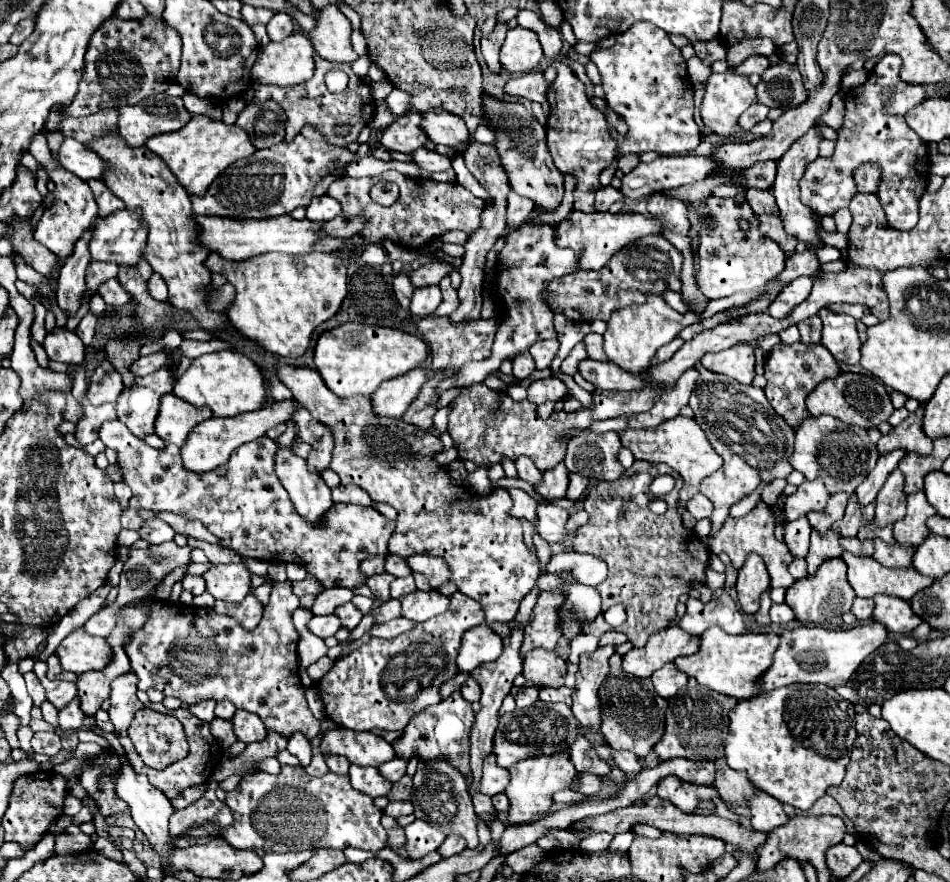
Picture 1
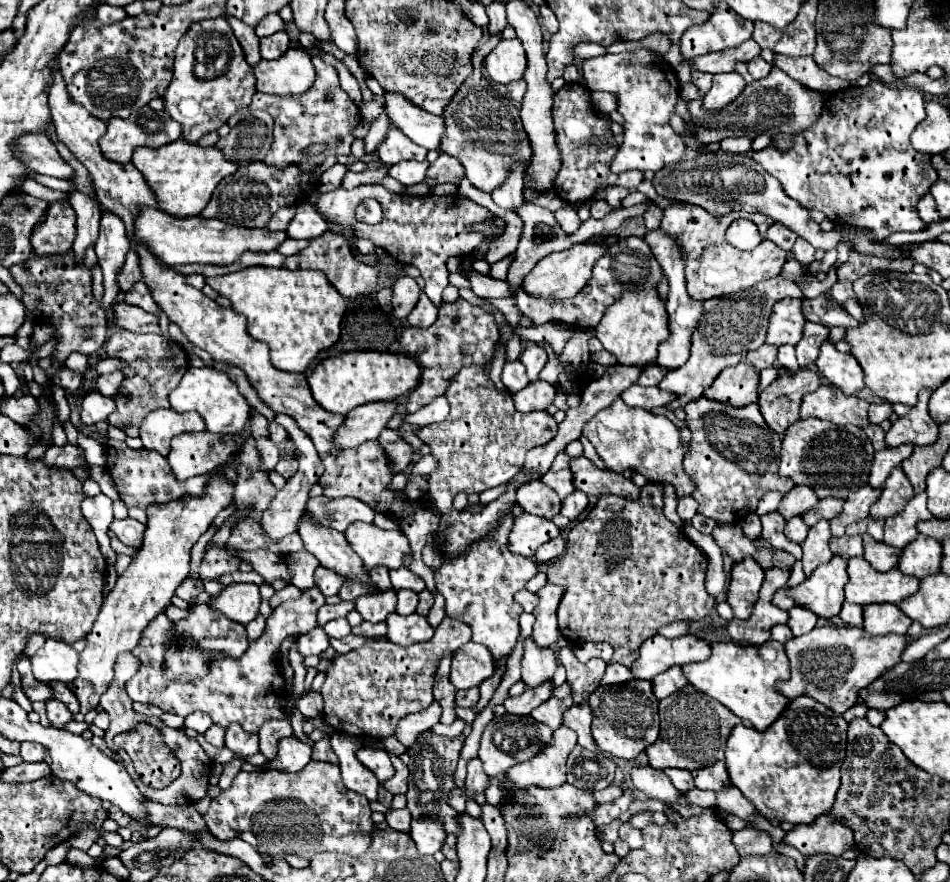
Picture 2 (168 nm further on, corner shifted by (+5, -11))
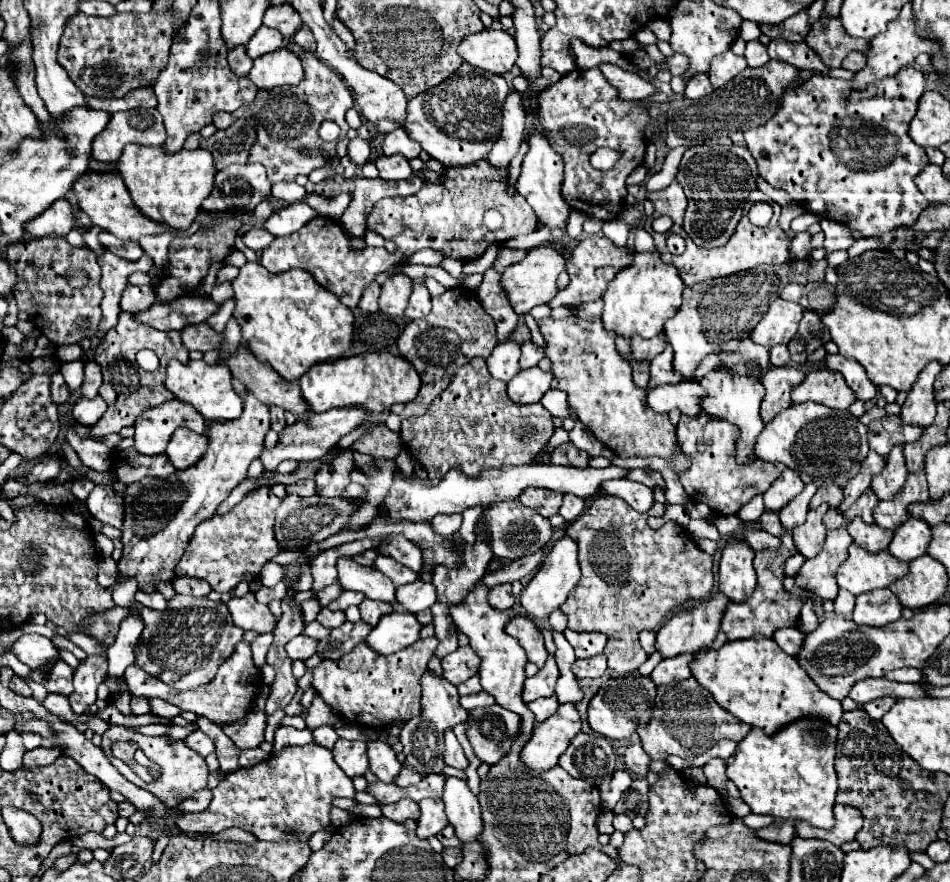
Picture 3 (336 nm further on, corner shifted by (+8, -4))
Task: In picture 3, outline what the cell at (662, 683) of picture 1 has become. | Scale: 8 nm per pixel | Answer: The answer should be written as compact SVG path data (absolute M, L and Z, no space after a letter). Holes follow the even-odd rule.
M679 655L679 657L671 657L671 659L663 659L651 673L651 679L655 685L671 685L671 683L679 683L683 679L691 677L689 671L689 661L693 659L693 655Z

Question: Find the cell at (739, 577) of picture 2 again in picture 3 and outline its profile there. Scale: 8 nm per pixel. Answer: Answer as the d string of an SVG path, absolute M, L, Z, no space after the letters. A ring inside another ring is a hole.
M743 541L729 543L723 549L719 563L719 591L729 597L729 601L741 603L755 591L757 575L753 567L755 551Z

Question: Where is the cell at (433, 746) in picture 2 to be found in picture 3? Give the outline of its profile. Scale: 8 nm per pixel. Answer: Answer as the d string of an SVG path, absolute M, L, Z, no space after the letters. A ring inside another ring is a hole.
M427 671L421 679L421 687L423 687L421 715L415 717L415 719L409 719L403 725L403 731L399 735L399 741L403 745L403 753L407 757L405 765L415 769L423 777L427 777L431 773L443 775L443 769L447 767L443 763L443 731L455 727L457 723L465 723L467 721L467 711L459 705L457 687L443 681L441 677L435 677Z

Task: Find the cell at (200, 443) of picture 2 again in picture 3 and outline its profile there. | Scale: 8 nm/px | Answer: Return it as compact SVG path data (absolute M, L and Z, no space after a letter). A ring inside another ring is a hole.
M179 427L173 433L165 453L177 469L185 469L195 465L203 457L203 451L207 451L207 435L199 435L187 427Z

